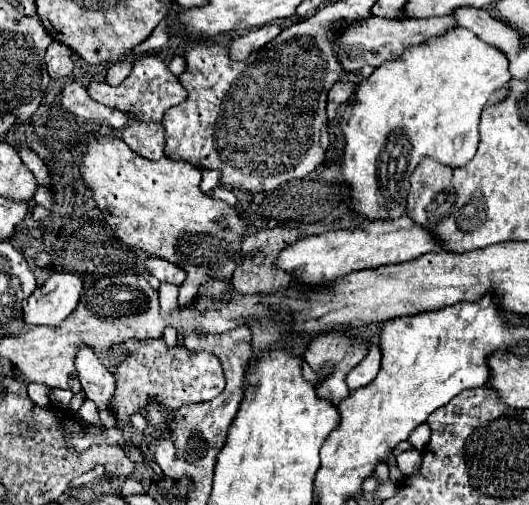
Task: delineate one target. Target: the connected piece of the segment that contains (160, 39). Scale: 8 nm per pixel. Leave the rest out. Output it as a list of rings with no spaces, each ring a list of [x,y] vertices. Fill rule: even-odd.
[[[161,21],[161,25],[157,25],[157,29],[149,35],[147,41],[143,41],[141,45],[137,45],[133,49],[133,57],[139,57],[147,51],[155,51],[155,49],[161,49],[163,45],[167,43],[167,33],[165,33],[165,21]]]

